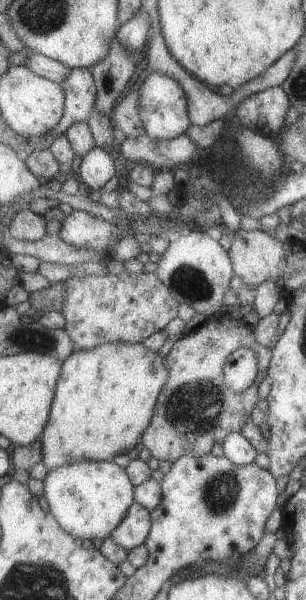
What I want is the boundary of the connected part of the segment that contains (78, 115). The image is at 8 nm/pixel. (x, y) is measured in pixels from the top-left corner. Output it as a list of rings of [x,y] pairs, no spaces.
[[[88,68],[70,69],[68,78],[59,85],[64,94],[63,114],[58,124],[48,132],[55,137],[65,135],[66,128],[74,122],[86,123],[95,100],[94,80]]]

